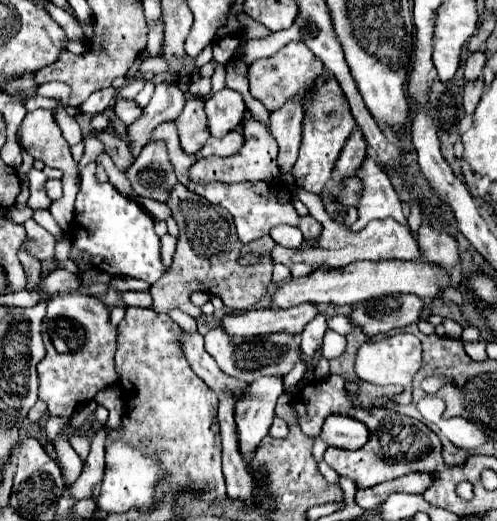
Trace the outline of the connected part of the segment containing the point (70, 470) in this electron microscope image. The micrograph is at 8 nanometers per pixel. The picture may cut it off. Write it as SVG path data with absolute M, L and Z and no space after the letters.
M63 428L63 430L59 432L59 436L55 438L53 444L55 444L55 452L57 452L57 456L59 456L59 464L61 464L61 468L63 468L63 480L65 480L65 486L67 486L67 484L73 484L73 482L81 476L83 462L81 462L81 458L77 456L77 452L73 452L69 440L63 438L65 432L67 432L67 428Z

